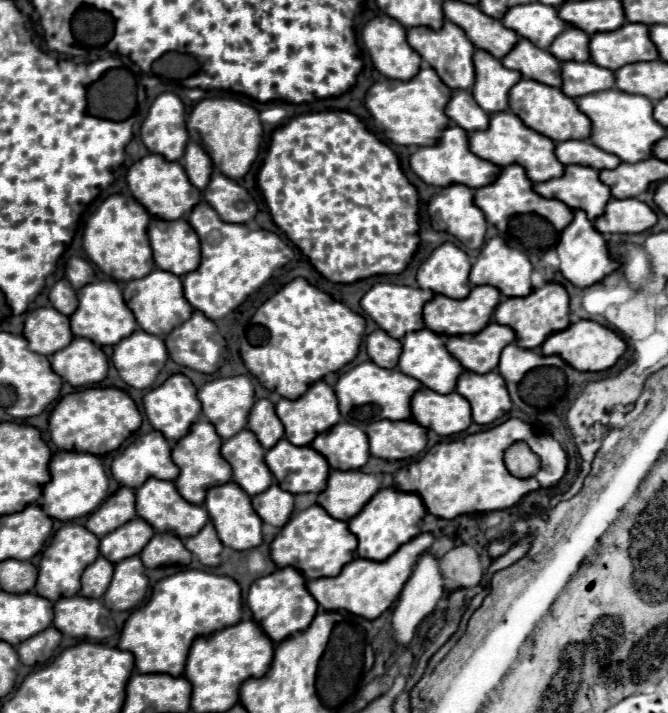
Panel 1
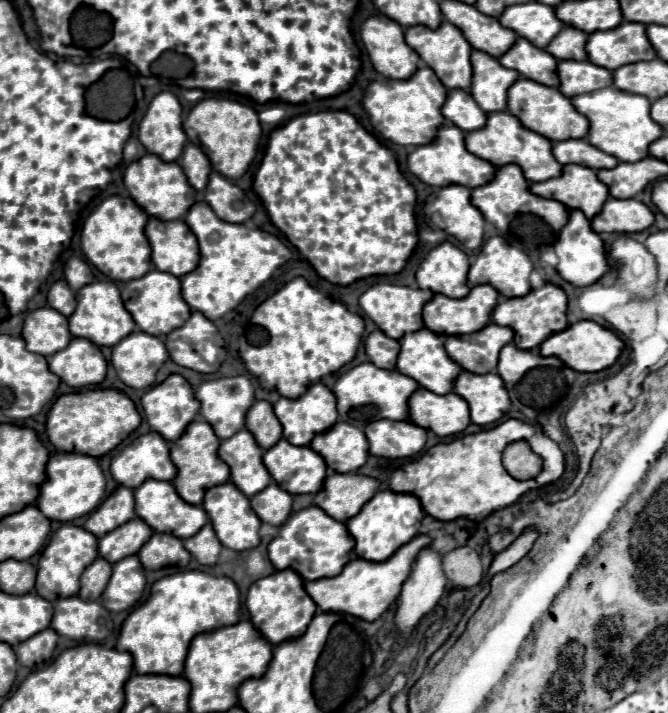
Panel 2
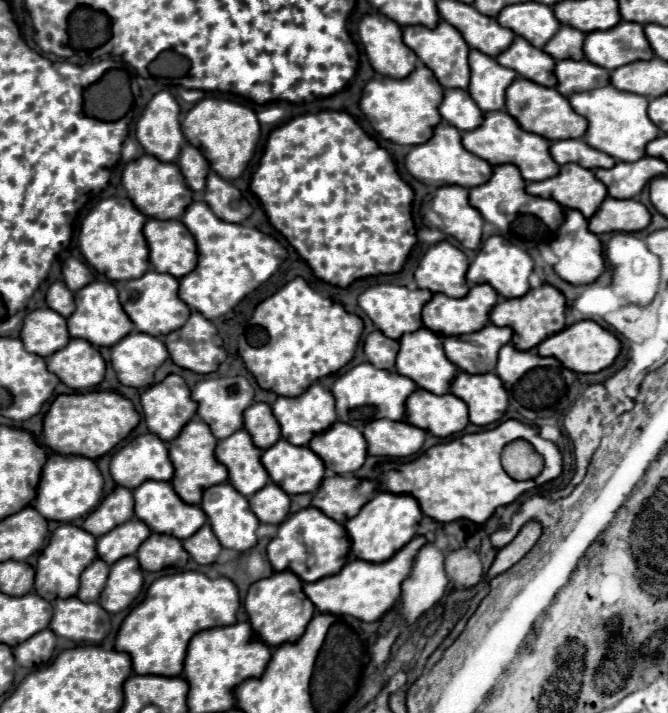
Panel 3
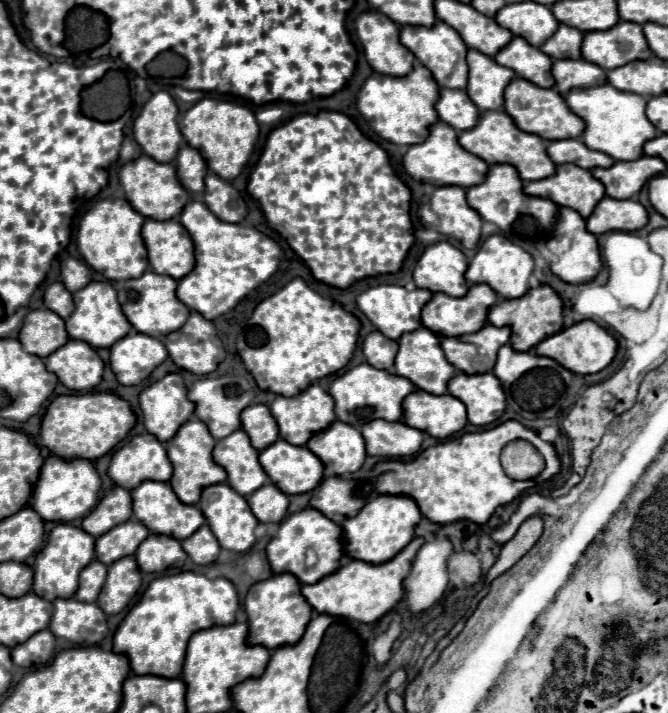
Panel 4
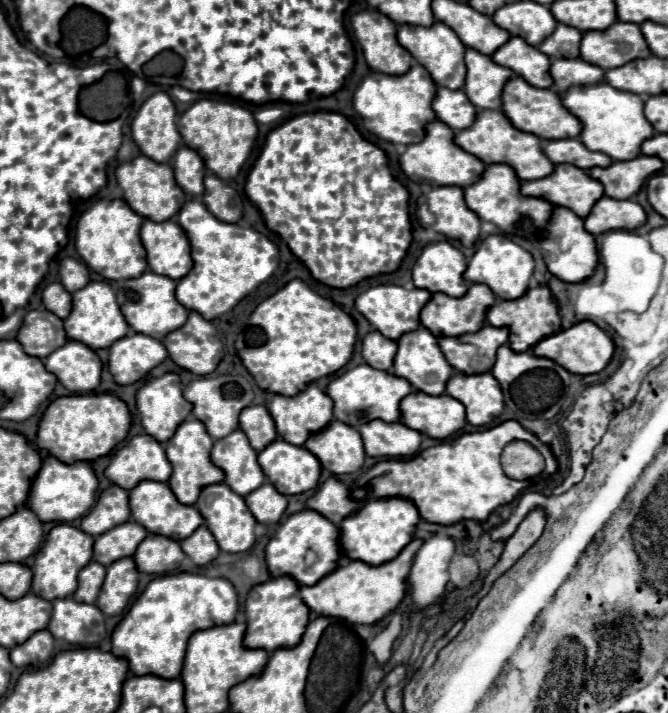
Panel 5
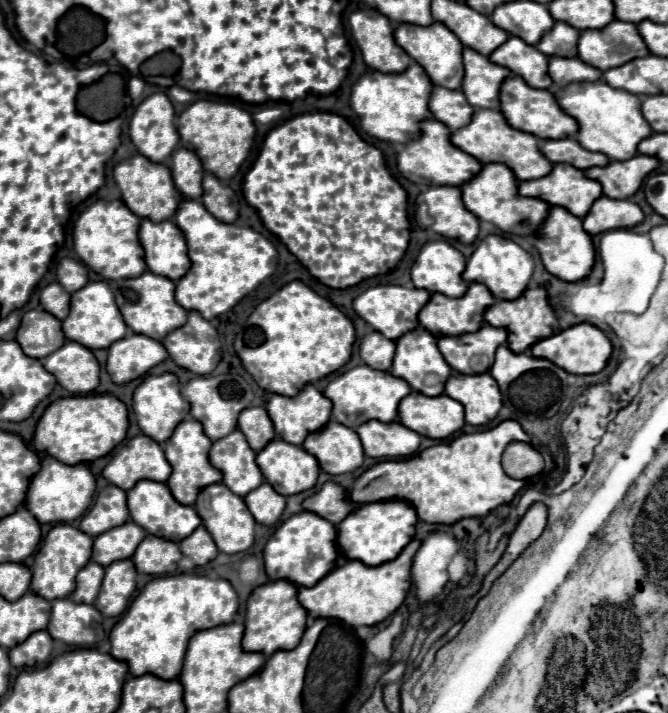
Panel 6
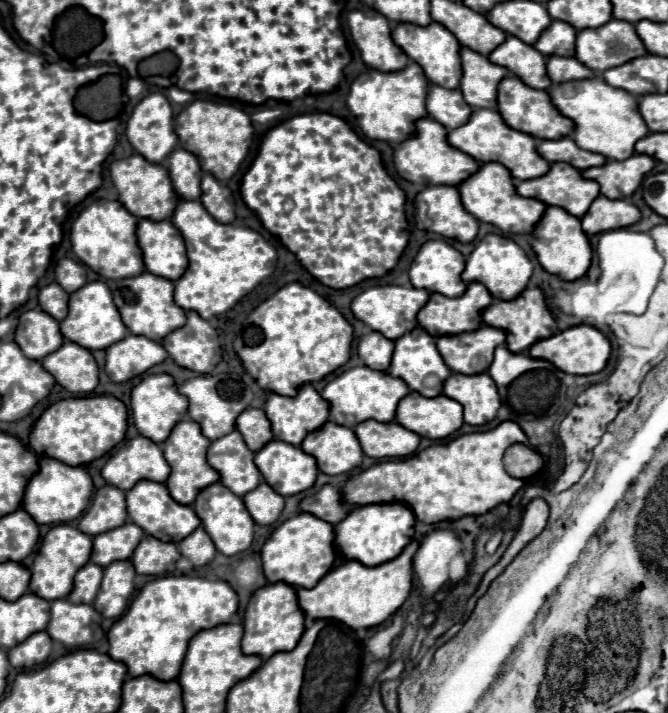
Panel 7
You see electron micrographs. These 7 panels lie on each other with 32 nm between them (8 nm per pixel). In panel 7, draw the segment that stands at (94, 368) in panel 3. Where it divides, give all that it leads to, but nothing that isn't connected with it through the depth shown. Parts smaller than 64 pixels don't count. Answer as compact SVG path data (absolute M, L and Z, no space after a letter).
M64 342L56 352L40 360L56 382L74 394L90 394L98 386L98 364L90 350Z

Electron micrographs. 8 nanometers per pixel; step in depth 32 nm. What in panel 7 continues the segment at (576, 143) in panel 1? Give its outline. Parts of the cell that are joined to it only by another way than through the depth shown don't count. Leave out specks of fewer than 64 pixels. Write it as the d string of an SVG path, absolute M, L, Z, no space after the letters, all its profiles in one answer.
M570 136L558 138L558 140L542 140L538 144L538 152L548 162L566 162L578 170L586 170L606 162L606 156L582 150Z

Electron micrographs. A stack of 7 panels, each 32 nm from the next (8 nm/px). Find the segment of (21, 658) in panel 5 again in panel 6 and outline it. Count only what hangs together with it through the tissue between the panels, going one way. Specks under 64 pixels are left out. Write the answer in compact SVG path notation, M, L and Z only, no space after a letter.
M46 630L34 632L24 644L18 644L10 650L10 662L16 668L32 668L36 664L42 664L50 658L52 652L52 636L48 636Z

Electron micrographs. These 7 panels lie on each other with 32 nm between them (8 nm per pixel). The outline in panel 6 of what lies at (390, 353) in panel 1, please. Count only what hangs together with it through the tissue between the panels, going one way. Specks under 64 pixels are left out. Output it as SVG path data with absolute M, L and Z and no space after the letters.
M370 332L362 338L360 356L362 360L376 370L388 370L396 352L396 342L380 336L380 332Z

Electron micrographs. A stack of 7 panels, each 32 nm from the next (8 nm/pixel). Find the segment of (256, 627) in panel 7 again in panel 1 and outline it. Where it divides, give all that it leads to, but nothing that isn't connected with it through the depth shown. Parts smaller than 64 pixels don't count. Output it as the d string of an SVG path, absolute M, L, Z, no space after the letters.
M292 566L278 568L276 572L254 580L248 592L248 606L254 614L254 620L274 642L280 642L292 636L294 632L302 632L304 628L308 628L318 610L318 602L306 588L304 574Z

